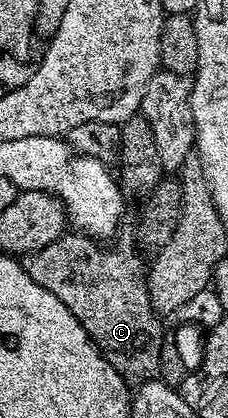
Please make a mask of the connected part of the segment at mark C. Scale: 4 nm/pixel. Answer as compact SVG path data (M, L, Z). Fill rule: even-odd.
M77 231L63 232L48 247L44 247L29 254L25 262L28 275L44 291L52 291L72 315L84 327L90 341L102 352L102 358L131 386L137 387L143 381L152 381L158 377L160 367L160 347L164 340L159 314L154 312L150 302L150 292L146 286L147 270L144 268L143 258L136 252L135 246L118 245L115 249L105 249L105 244L99 243L95 238L87 237L85 233Z

